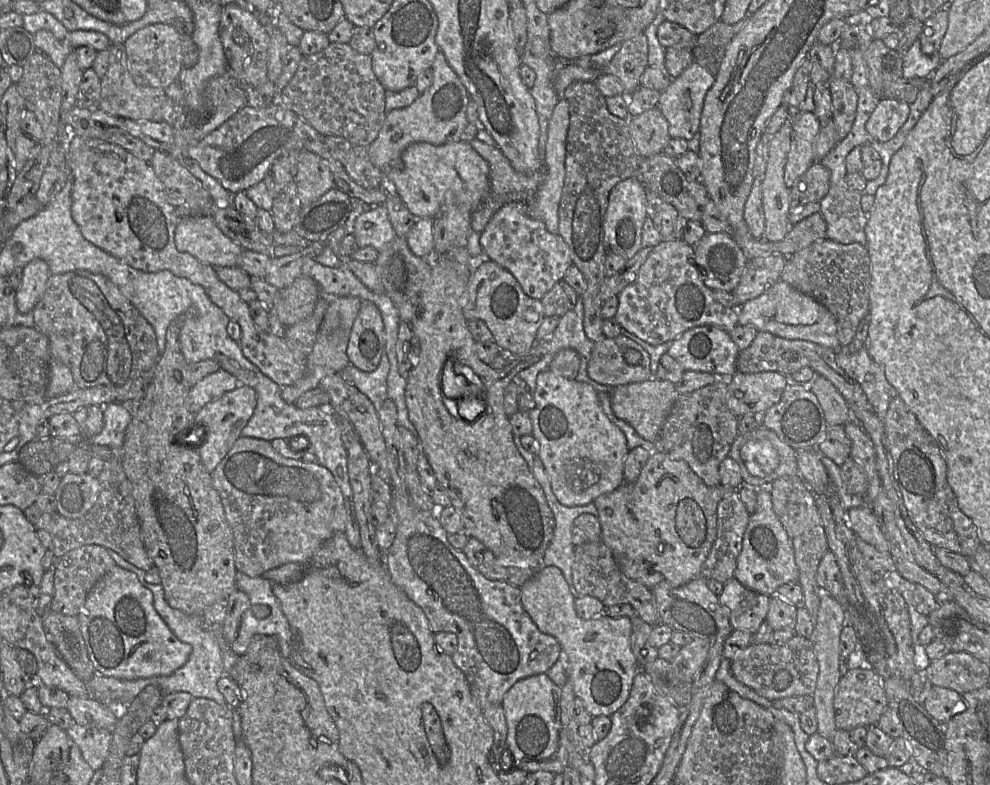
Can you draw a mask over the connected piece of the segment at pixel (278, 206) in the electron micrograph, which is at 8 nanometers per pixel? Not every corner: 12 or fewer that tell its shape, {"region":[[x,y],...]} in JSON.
{"region":[[292,180],[274,199],[275,230],[288,233],[302,210]]}

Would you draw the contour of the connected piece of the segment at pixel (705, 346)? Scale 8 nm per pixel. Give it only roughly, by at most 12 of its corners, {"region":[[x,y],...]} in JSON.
{"region":[[713,326],[689,329],[668,354],[686,371],[728,380],[740,350]]}

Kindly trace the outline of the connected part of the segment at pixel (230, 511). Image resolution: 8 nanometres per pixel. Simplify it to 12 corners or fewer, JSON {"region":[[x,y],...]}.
{"region":[[241,436],[211,477],[250,577],[345,531],[333,474]]}

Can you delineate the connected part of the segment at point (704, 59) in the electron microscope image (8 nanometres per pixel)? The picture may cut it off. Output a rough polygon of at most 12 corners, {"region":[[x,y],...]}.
{"region":[[746,20],[719,21],[699,34],[694,62],[716,75]]}

